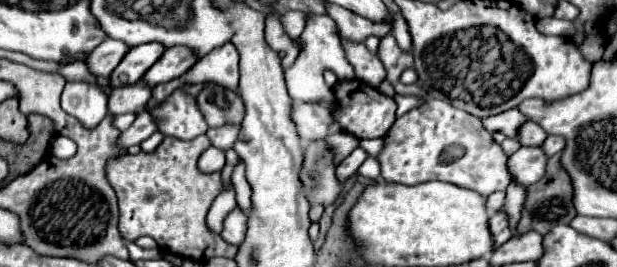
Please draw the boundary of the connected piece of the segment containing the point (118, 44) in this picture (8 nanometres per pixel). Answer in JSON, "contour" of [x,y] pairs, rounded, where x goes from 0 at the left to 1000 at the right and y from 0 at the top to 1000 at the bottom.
{"contour":[[[170,146],[160,176],[147,191],[141,243],[151,281],[180,281],[206,191],[209,191],[206,161],[190,146]]]}

